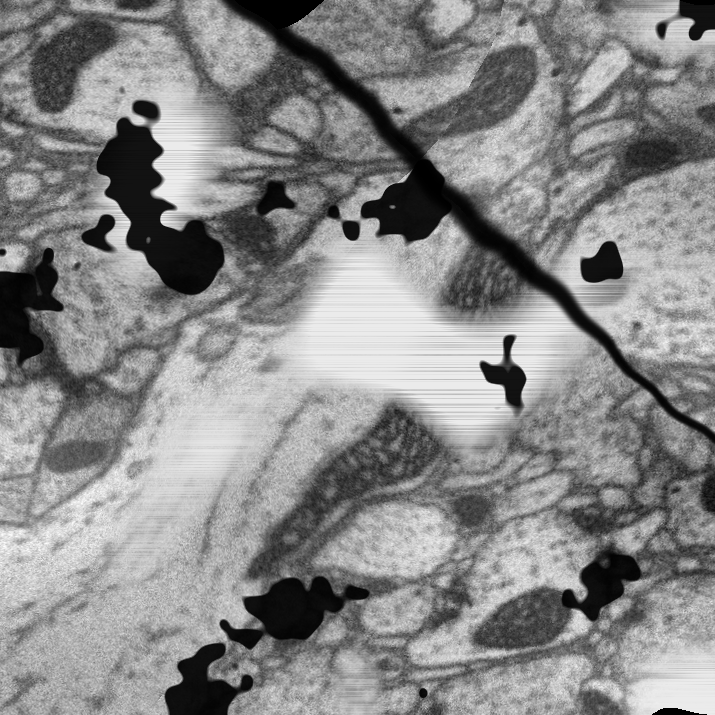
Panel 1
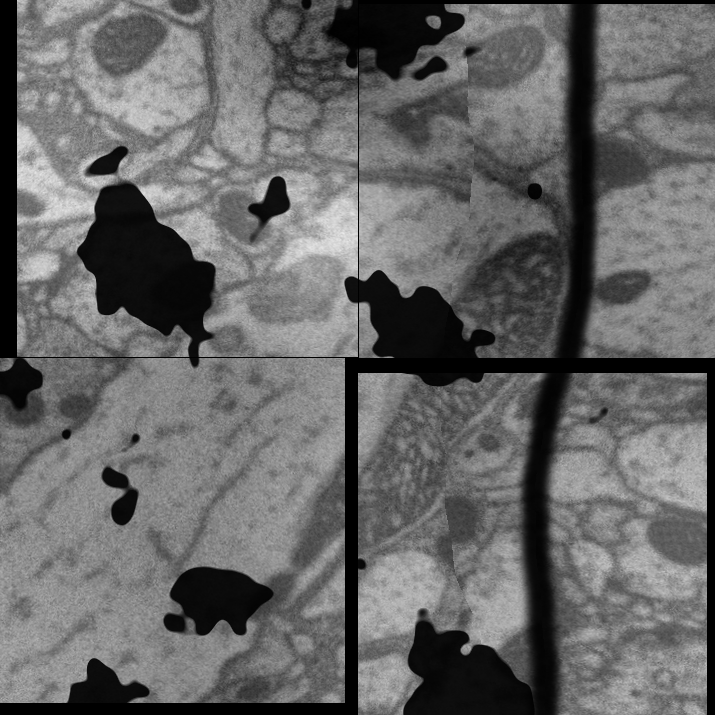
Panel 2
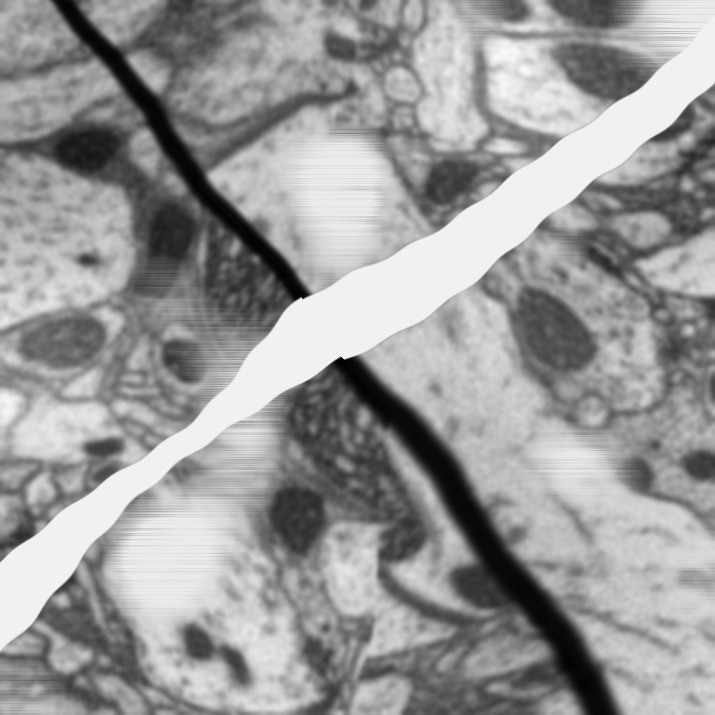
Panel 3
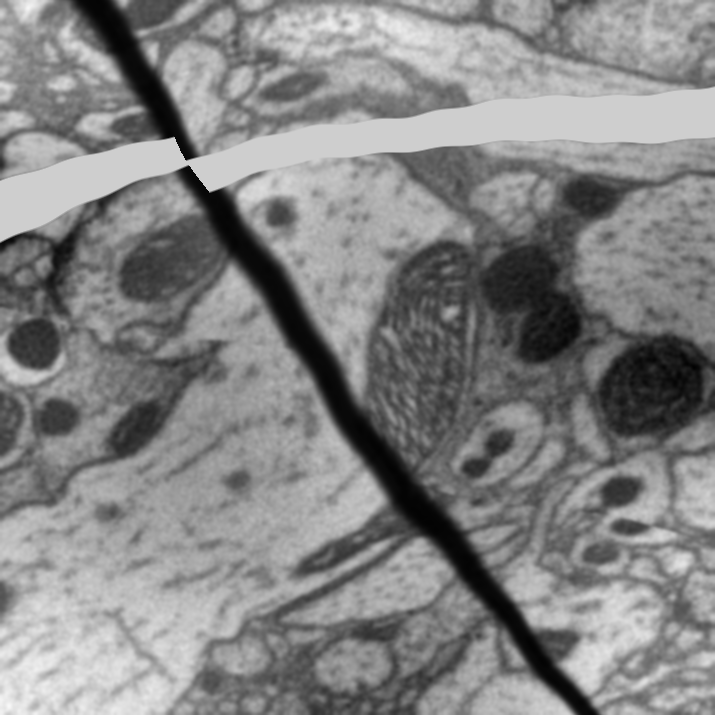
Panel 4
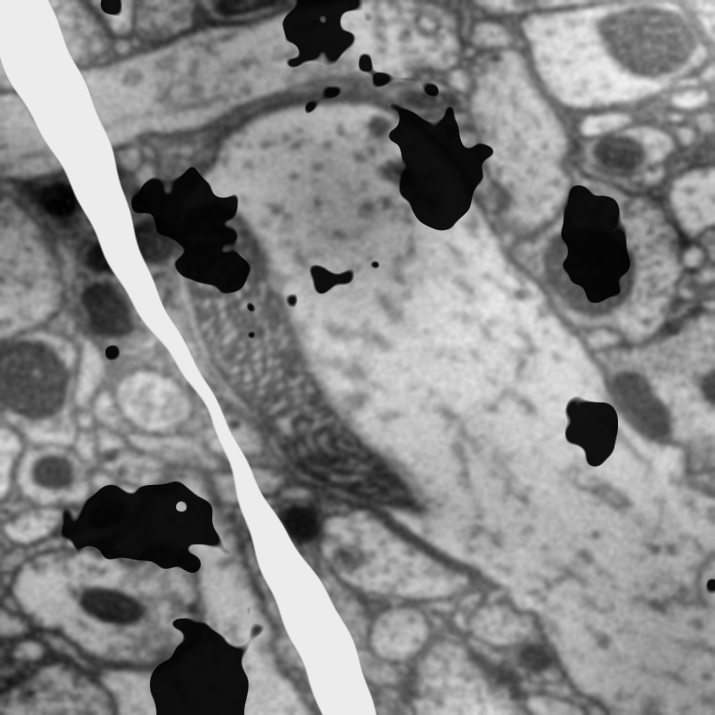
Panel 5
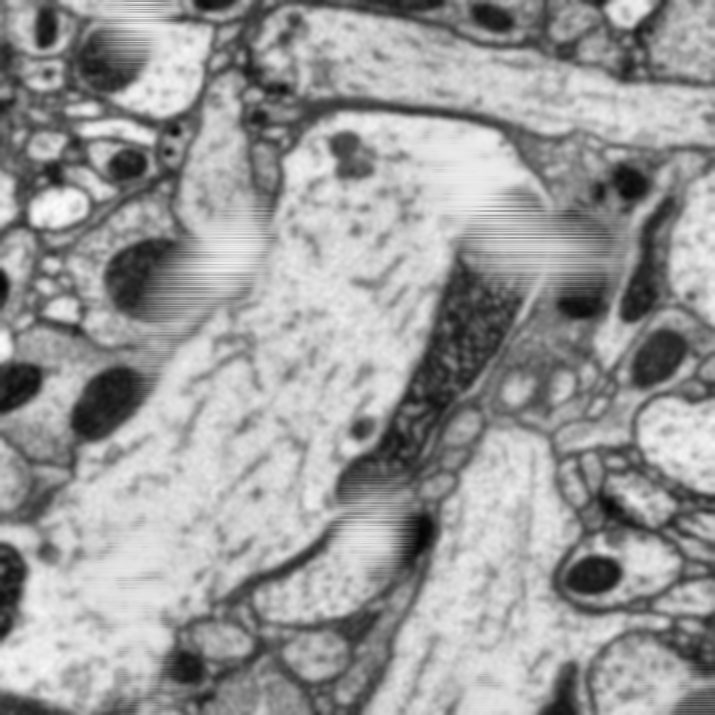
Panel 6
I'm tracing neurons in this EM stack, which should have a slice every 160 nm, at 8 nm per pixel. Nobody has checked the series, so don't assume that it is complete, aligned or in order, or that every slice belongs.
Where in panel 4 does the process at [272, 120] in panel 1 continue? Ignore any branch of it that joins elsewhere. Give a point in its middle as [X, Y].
[240, 79]

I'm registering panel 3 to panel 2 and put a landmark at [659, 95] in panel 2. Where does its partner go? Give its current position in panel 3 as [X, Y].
[3, 84]

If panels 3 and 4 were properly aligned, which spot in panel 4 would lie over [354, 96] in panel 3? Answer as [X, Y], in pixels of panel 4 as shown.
[299, 91]

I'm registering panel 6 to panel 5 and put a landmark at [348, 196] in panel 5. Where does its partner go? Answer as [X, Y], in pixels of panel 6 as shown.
[381, 206]

